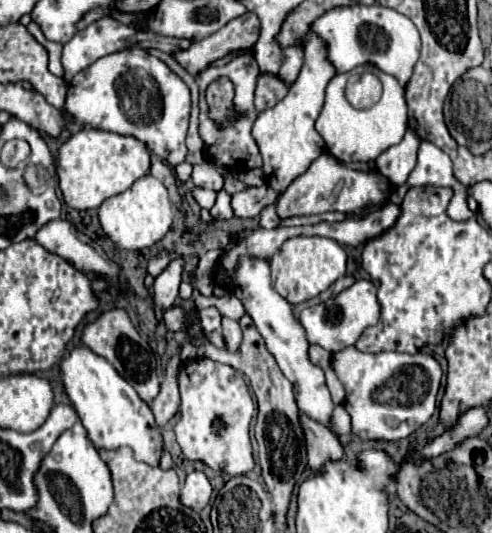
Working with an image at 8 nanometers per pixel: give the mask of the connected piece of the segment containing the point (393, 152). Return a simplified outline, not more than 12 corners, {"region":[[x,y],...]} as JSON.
{"region":[[408,129],[374,165],[392,185],[404,185],[420,139]]}

